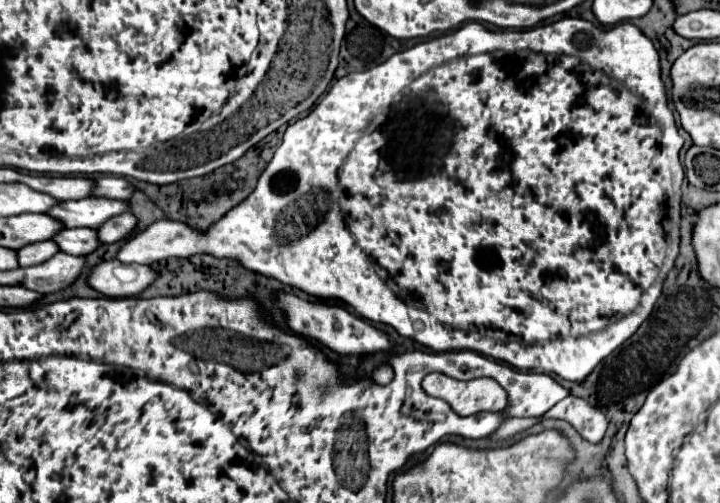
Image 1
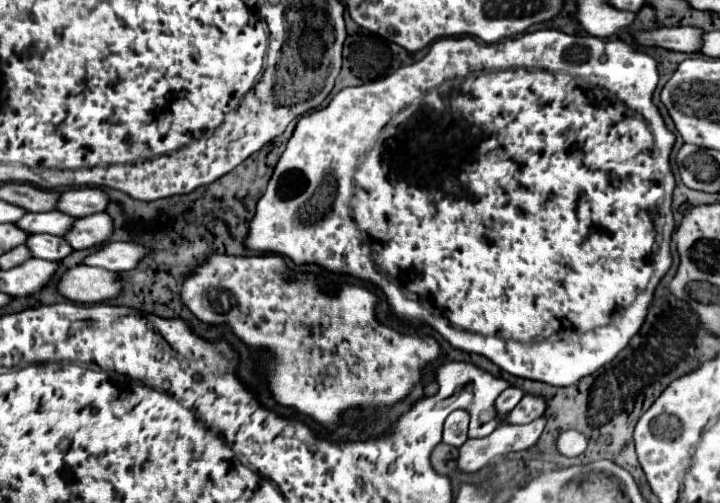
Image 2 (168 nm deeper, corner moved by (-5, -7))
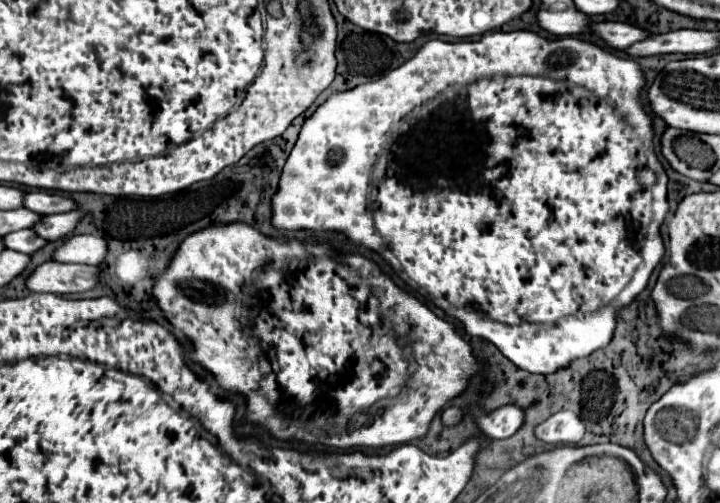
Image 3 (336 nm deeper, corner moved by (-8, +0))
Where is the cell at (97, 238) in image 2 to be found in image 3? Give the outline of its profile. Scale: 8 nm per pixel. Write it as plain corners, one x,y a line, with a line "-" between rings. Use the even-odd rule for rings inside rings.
79,209
69,211
69,213
57,213
57,215
43,215
31,229
35,231
35,235
47,239
47,241
55,241
55,239
63,239
69,237
71,231
77,227
77,223
81,221
83,213

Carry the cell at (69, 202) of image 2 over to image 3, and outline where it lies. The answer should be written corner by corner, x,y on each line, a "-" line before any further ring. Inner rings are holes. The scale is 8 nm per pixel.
29,191
23,199
23,207
39,215
49,215
49,213
73,211
77,205
71,199
61,197
61,195
53,195
47,191

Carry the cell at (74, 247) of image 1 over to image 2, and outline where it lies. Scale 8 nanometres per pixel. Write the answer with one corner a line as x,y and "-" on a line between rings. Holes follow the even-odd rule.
32,234
26,246
30,248
34,258
52,260
52,262
54,260
60,262
74,252
74,248
68,246
68,242
62,236
52,236
52,234

